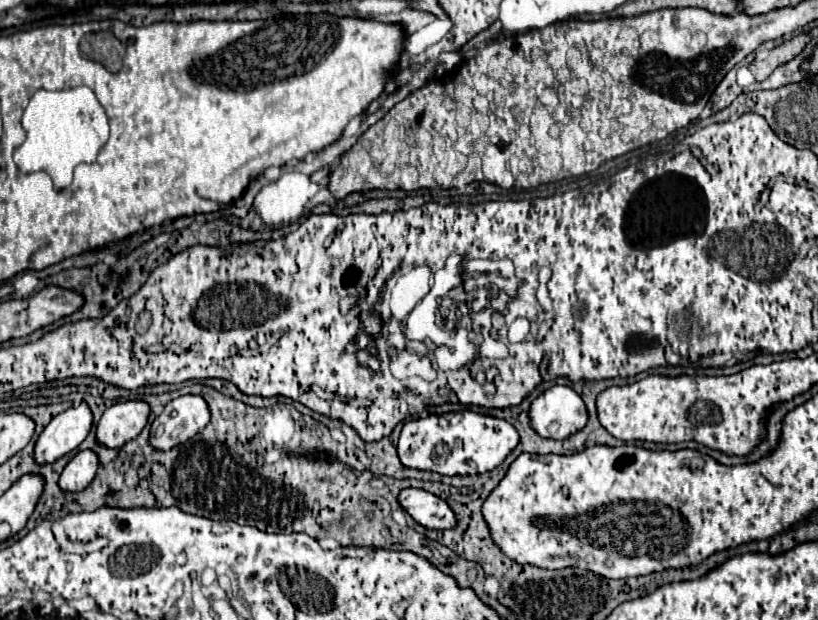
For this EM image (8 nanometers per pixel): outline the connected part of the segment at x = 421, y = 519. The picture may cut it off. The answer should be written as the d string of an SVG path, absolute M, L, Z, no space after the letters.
M403 488L397 494L397 500L403 506L403 510L417 524L421 524L425 528L447 530L447 528L453 528L457 524L455 514L447 506L447 502L443 502L441 498L437 498L431 492L425 492L419 488Z

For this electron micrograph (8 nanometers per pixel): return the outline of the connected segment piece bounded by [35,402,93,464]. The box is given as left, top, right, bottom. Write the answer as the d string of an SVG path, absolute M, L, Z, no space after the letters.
M87 402L73 406L57 414L41 432L35 444L35 460L39 464L51 464L57 458L75 450L89 434L93 424L93 414Z

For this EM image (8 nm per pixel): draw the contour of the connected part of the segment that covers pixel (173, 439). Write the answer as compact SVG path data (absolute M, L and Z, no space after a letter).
M179 396L171 400L151 424L151 446L157 450L171 450L203 430L209 418L209 406L203 396Z

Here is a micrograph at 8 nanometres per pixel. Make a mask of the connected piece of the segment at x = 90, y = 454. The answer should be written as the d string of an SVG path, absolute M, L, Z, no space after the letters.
M81 450L75 454L75 458L65 466L59 486L65 492L81 492L85 490L91 480L95 478L99 468L99 458L93 450Z

